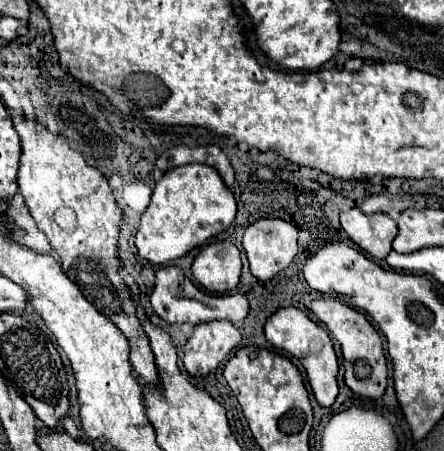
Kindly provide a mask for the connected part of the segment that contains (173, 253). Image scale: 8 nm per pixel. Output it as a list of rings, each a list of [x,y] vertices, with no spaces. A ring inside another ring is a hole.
[[[198,163],[174,167],[156,183],[152,201],[142,213],[136,233],[138,255],[154,265],[170,265],[194,247],[204,245],[210,237],[226,231],[232,225],[234,215],[234,193],[224,185],[216,169]]]

